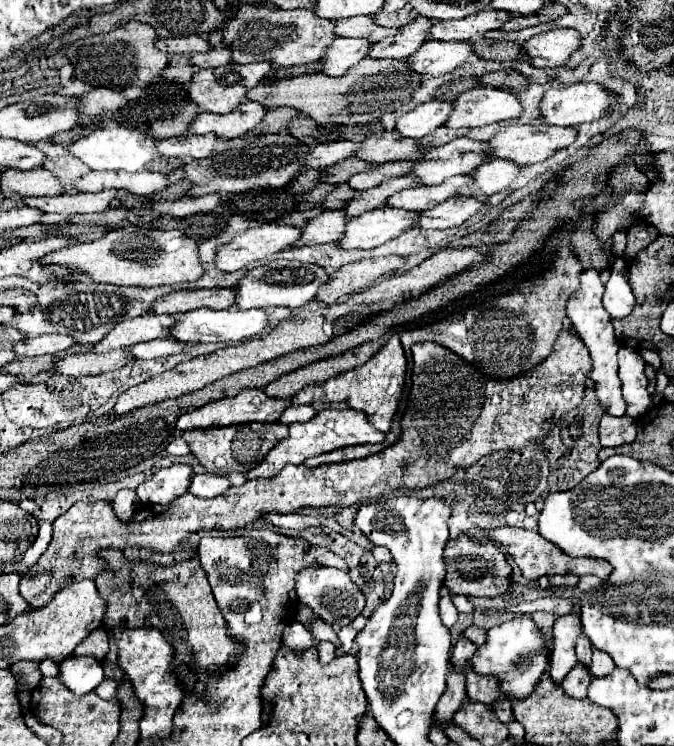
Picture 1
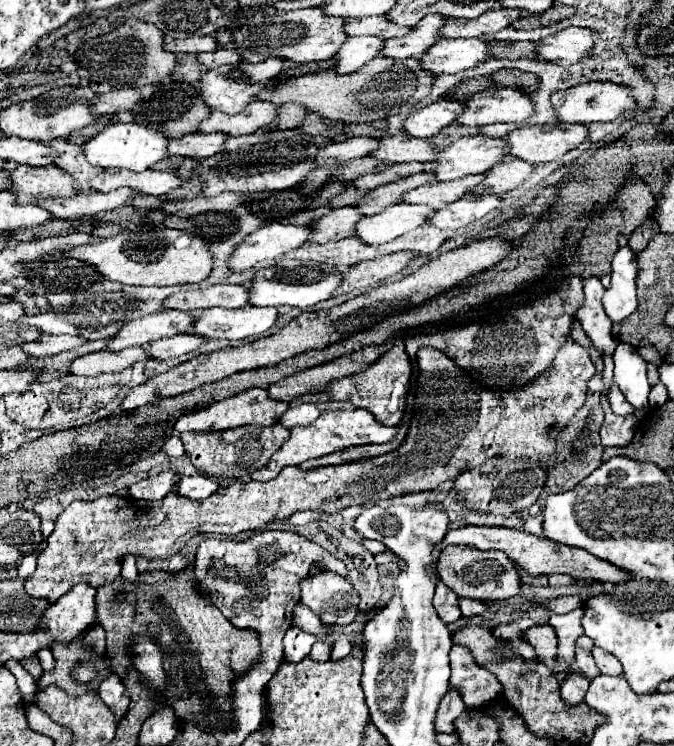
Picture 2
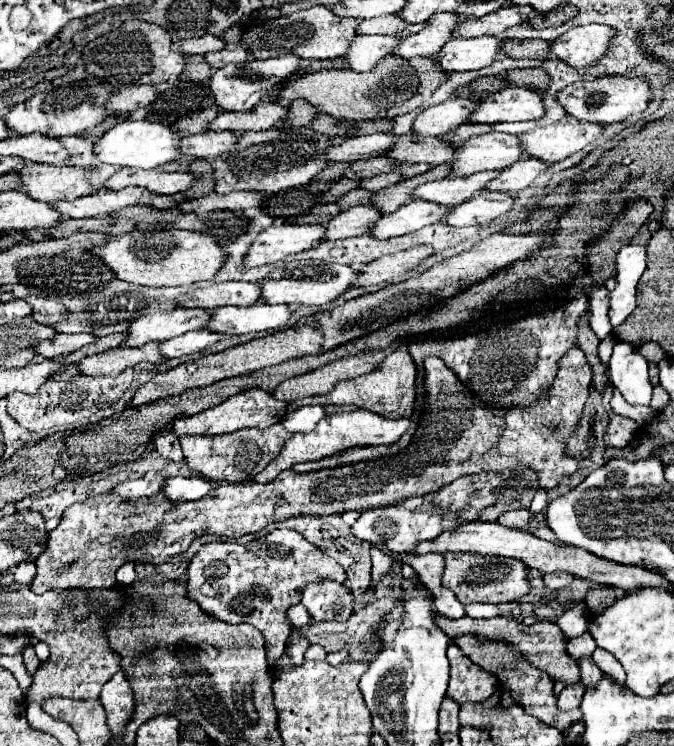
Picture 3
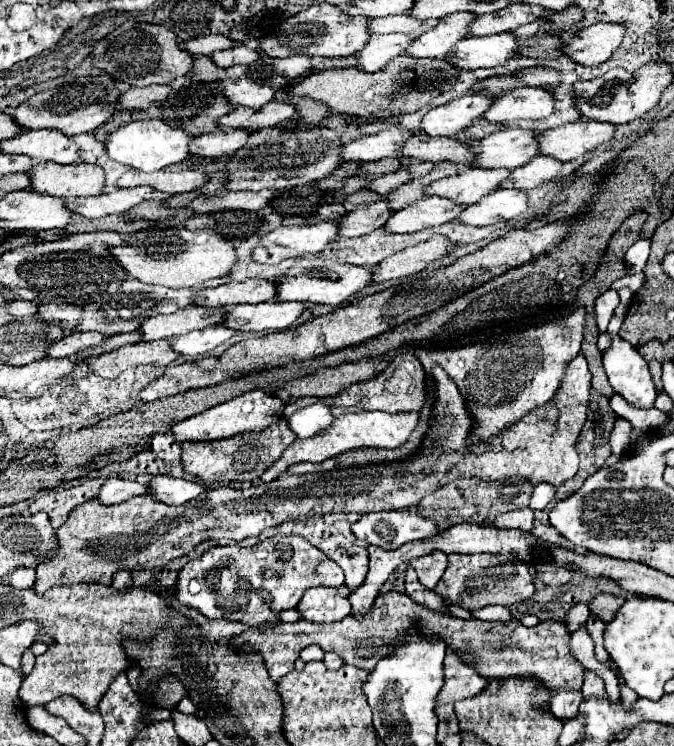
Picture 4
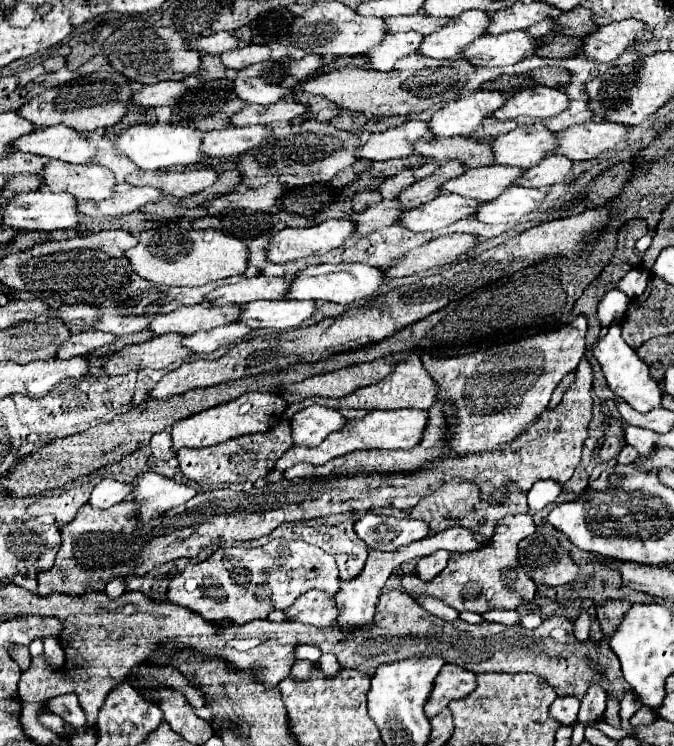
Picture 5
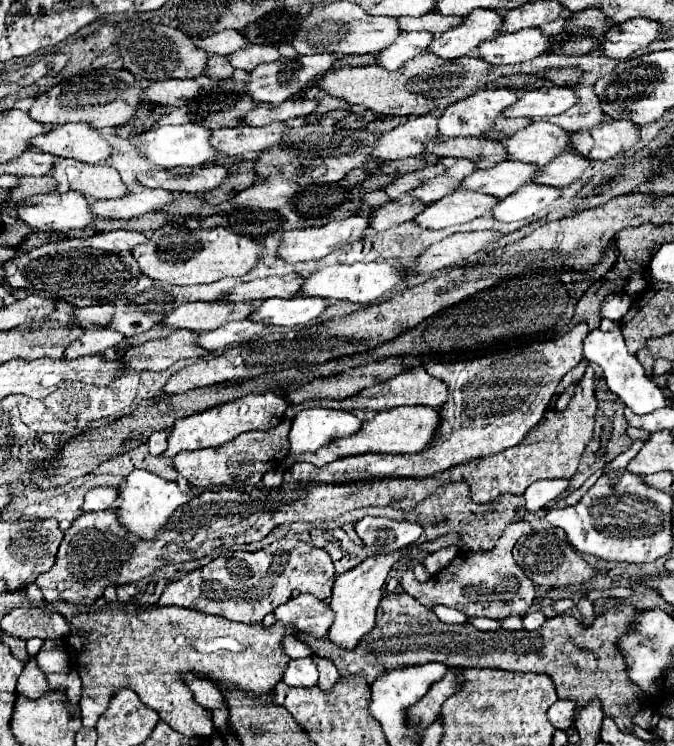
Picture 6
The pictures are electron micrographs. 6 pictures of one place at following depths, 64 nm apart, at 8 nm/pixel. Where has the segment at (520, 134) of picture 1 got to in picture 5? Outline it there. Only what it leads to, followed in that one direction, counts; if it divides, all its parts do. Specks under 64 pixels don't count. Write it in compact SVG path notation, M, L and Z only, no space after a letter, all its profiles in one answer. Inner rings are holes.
M608 120L586 122L558 132L558 140L558 154L568 156L570 160L592 160L626 142L628 126L612 124Z

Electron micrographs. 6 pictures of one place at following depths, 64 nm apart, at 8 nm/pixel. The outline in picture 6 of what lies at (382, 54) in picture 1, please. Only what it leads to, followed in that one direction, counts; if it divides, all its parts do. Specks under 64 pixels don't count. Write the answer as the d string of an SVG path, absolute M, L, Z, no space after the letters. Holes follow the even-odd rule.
M474 10L466 16L464 24L436 34L430 44L430 52L448 60L466 56L474 52L480 42L500 36L500 24L504 24L504 18L496 10Z

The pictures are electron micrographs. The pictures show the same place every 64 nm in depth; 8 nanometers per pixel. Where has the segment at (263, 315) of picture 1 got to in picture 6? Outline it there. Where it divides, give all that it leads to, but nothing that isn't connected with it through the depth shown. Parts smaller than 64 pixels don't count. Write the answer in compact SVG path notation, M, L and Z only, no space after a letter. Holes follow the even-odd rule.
M294 296L282 300L262 300L252 314L254 322L274 326L304 326L322 316L330 306L330 300L312 296Z

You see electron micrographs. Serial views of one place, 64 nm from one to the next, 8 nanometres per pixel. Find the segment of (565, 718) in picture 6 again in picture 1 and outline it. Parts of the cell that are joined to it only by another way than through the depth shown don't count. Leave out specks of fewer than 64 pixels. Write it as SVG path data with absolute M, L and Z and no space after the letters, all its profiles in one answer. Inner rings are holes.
M576 664L568 676L564 678L562 682L562 688L568 696L576 698L576 700L582 700L586 698L586 690L588 690L588 684L590 684L590 672L586 670L586 666L582 664Z

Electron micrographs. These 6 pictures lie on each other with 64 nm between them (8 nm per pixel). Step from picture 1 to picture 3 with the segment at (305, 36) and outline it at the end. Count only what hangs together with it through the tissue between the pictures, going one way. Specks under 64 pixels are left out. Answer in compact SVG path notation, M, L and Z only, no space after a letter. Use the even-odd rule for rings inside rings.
M312 6L308 10L294 12L290 16L270 20L266 26L252 26L244 34L244 42L252 50L254 58L274 58L278 54L296 54L300 58L338 58L346 56L352 40L356 40L356 28L360 20L340 18L326 6Z

